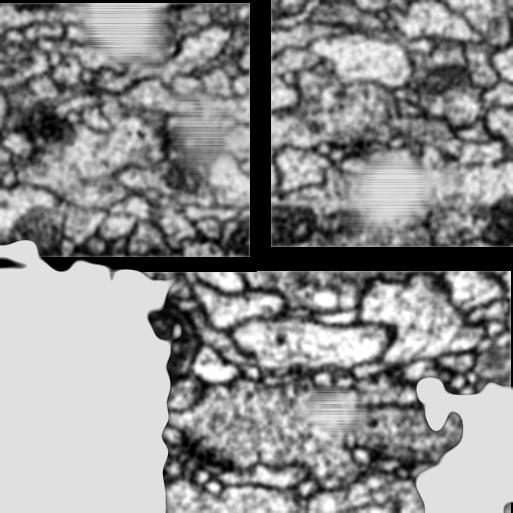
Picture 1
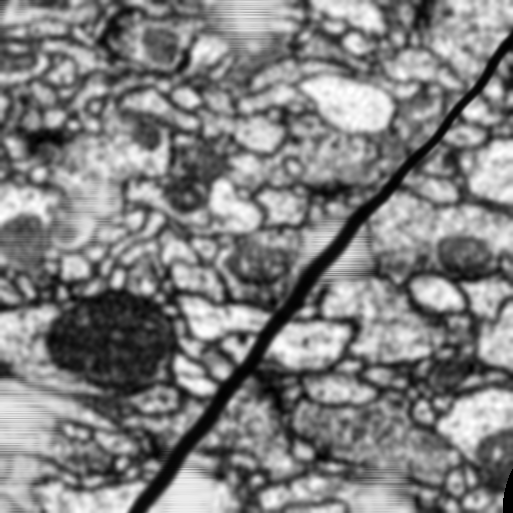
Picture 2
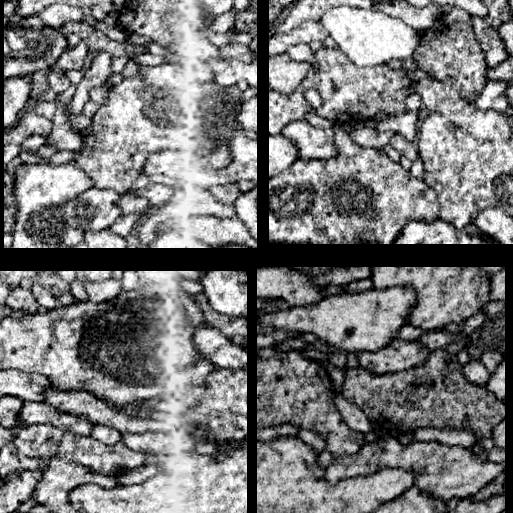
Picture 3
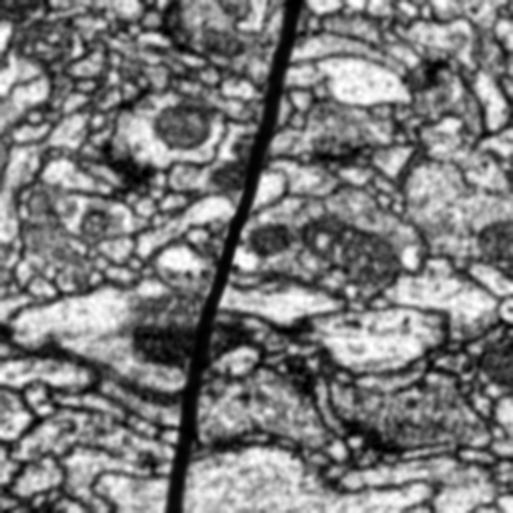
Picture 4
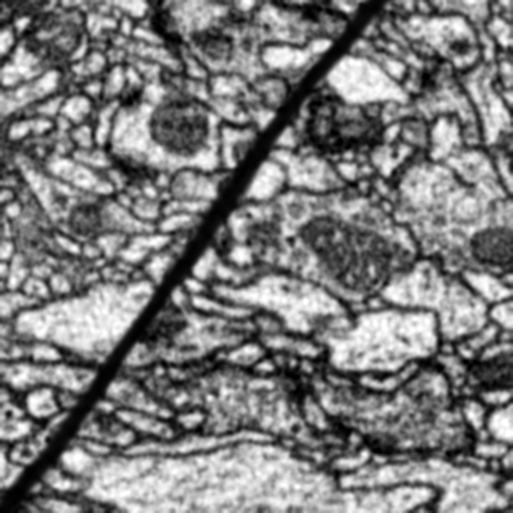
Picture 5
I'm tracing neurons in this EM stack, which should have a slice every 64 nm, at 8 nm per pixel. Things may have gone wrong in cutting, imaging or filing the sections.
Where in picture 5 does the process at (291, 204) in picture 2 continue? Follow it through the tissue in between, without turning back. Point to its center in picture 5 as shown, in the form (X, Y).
(313, 174)

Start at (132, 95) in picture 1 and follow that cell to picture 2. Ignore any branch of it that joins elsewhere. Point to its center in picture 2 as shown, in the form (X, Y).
(148, 103)

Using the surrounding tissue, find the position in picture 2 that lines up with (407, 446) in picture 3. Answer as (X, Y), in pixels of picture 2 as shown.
(354, 479)

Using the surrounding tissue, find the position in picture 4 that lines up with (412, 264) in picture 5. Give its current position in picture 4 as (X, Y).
(425, 262)

